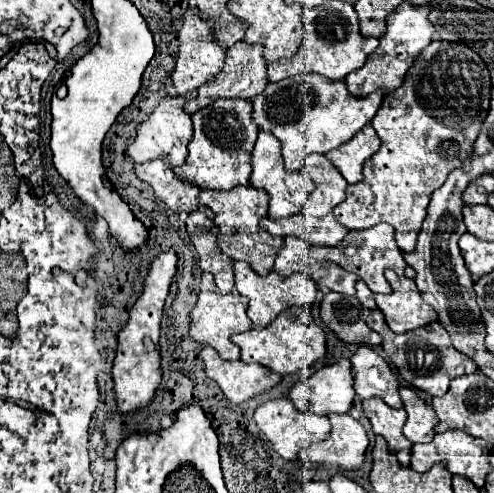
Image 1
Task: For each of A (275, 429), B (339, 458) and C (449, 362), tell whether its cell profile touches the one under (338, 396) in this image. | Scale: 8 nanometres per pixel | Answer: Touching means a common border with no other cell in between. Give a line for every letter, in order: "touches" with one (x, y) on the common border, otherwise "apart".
A: touches (305, 411)
B: touches (337, 412)
C: apart

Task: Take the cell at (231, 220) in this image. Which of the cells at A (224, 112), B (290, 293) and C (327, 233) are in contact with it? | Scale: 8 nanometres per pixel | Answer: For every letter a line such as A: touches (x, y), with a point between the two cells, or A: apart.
A: touches (225, 189)
B: touches (253, 267)
C: touches (266, 230)

